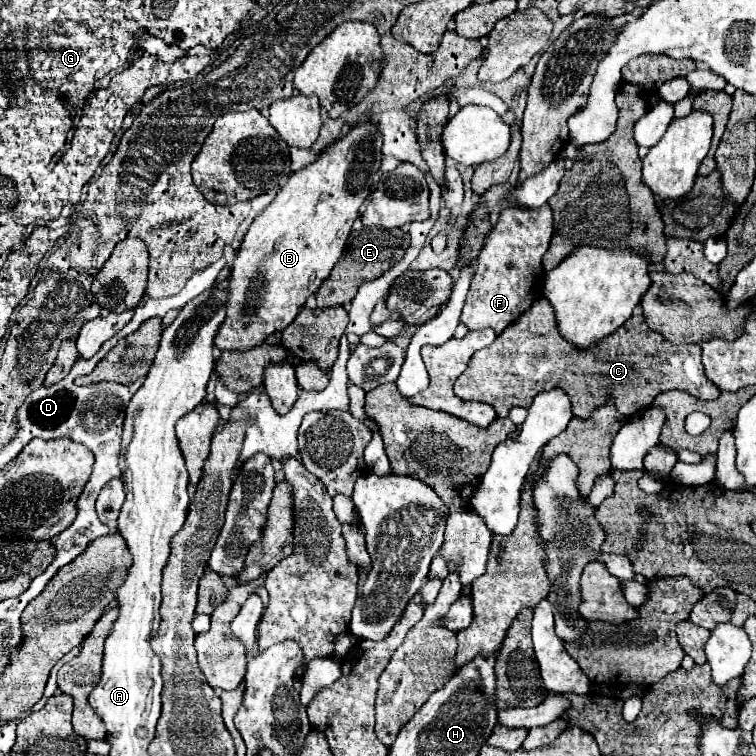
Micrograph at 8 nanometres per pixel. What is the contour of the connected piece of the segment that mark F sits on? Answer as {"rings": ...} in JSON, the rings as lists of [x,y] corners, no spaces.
{"rings":[[[549,203],[541,205],[539,209],[525,209],[517,205],[505,207],[485,237],[485,243],[475,261],[461,323],[465,323],[469,329],[491,327],[497,333],[503,333],[505,327],[517,321],[517,317],[521,317],[521,313],[533,305],[535,297],[541,297],[545,281],[541,259],[549,249],[551,233],[553,211]]]}

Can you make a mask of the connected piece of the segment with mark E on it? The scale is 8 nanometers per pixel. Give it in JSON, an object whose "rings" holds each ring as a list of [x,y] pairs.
{"rings":[[[363,227],[361,231],[351,231],[339,263],[333,267],[331,275],[321,283],[321,287],[315,293],[317,307],[325,309],[325,307],[333,307],[333,305],[345,305],[347,301],[351,301],[363,281],[375,279],[381,273],[389,271],[397,261],[401,261],[407,247],[409,247],[409,235],[401,229],[383,231],[383,229]]]}

